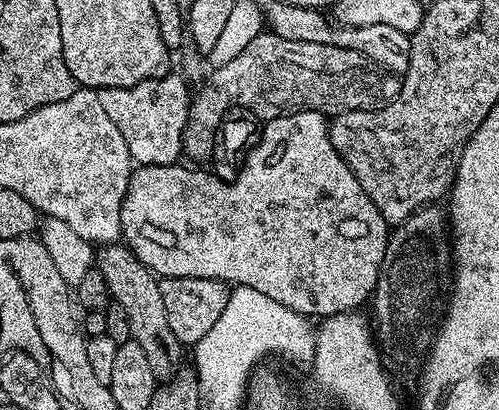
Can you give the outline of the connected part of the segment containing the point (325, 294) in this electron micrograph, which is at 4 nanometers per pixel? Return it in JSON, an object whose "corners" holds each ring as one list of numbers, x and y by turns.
{"corners":[[299,111,288,113,264,122,255,144,245,156,245,164,238,168,232,179,222,179,212,172,204,173,204,168,190,167,185,163,176,165,143,165,134,168,129,180,129,190,123,199,121,208,121,235,124,244,128,245,134,255,144,263,158,278,162,277,198,277,199,279,215,279,230,286,242,285,253,287,260,294,291,307,293,311,302,313,310,319,333,317,337,313,351,313,362,308,361,304,368,302,377,288,377,280,381,274,383,255,387,251,390,225,379,215,379,207,371,203,367,191,359,187,359,179,347,167,347,163,335,151,329,138,329,121,326,114,315,111]]}

